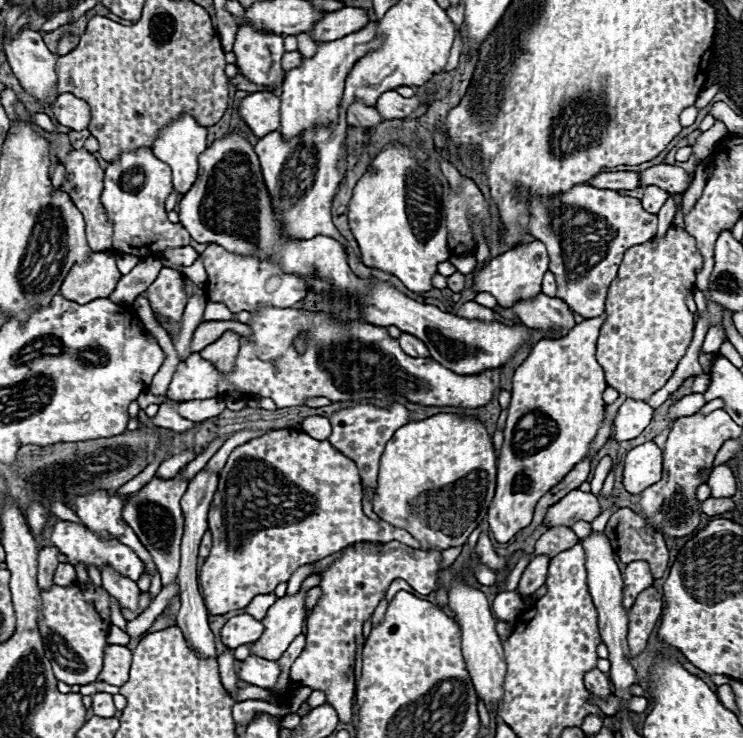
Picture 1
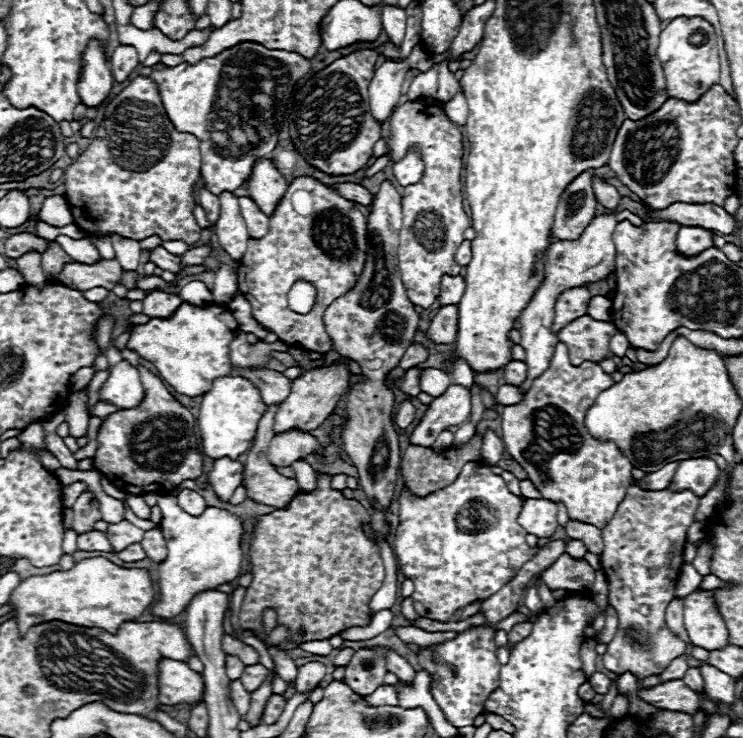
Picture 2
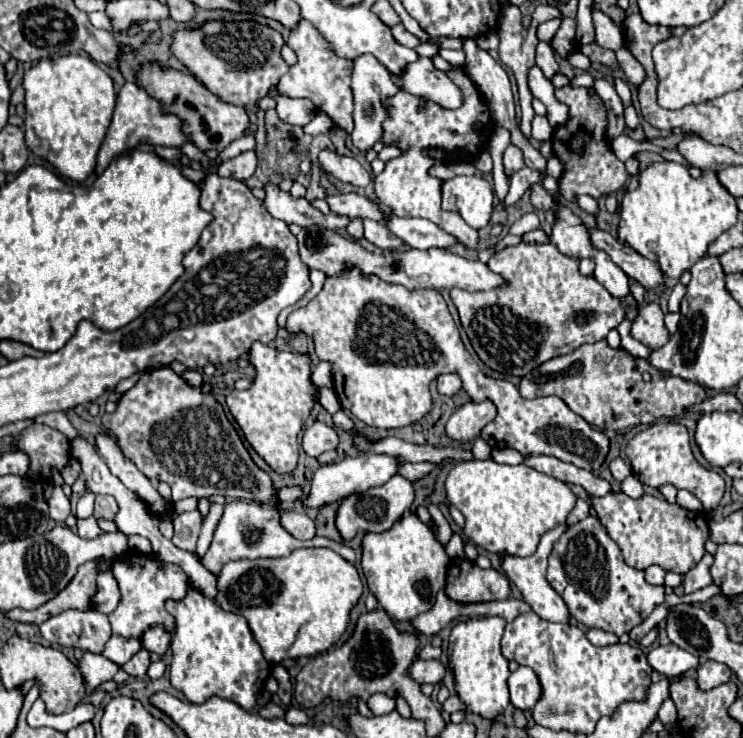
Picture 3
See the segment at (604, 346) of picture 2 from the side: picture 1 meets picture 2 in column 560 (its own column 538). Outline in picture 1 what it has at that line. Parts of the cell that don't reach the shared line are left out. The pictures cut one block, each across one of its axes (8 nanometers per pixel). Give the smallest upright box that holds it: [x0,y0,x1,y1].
[178,128,548,374]

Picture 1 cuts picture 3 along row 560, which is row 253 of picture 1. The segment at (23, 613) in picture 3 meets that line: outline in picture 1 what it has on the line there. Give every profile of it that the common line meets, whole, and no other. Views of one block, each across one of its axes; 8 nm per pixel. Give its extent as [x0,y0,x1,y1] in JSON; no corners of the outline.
[60,252,122,304]

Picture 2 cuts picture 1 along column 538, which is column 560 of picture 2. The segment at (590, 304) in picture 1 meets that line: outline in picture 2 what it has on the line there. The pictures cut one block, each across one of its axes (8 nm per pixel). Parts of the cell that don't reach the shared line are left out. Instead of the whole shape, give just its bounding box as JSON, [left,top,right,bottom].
[552,172,596,240]

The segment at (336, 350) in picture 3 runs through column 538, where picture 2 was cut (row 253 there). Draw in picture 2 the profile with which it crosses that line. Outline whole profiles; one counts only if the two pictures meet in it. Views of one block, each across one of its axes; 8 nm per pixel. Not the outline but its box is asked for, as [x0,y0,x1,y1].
[386,98,472,308]

